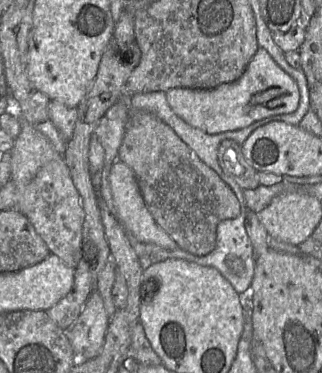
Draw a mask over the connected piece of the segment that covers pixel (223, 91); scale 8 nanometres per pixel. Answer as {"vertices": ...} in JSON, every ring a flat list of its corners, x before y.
{"vertices":[[258,47,239,79,213,89,173,88,165,92,174,113,189,125,208,134,245,128,263,118,294,112,299,104,299,89,262,47]]}

